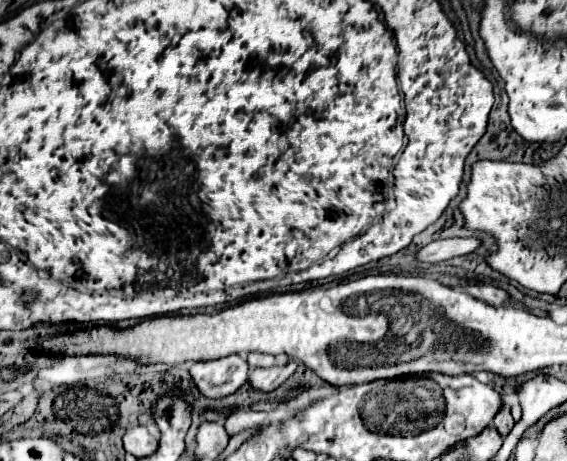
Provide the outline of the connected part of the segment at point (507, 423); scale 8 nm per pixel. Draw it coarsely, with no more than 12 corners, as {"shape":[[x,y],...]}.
{"shape":[[509,403],[493,419],[495,429],[507,437],[513,429],[513,417]]}

